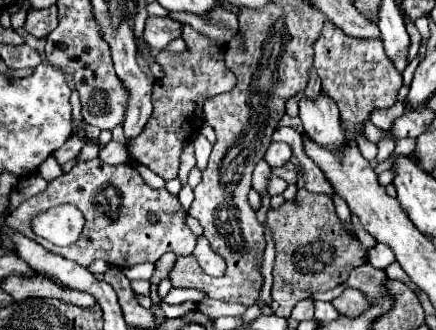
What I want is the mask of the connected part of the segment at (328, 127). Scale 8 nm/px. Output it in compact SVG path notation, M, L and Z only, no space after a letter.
M320 91L316 99L300 101L300 119L304 131L324 149L336 151L348 143L340 125L338 107L324 91Z

